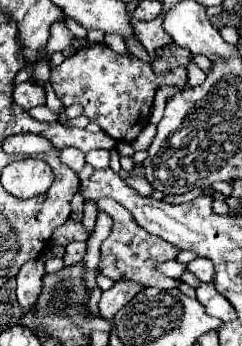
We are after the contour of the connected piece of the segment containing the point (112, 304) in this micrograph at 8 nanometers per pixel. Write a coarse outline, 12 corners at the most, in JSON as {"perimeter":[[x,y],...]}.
{"perimeter":[[116,281],[100,299],[100,315],[112,319],[144,285]]}

